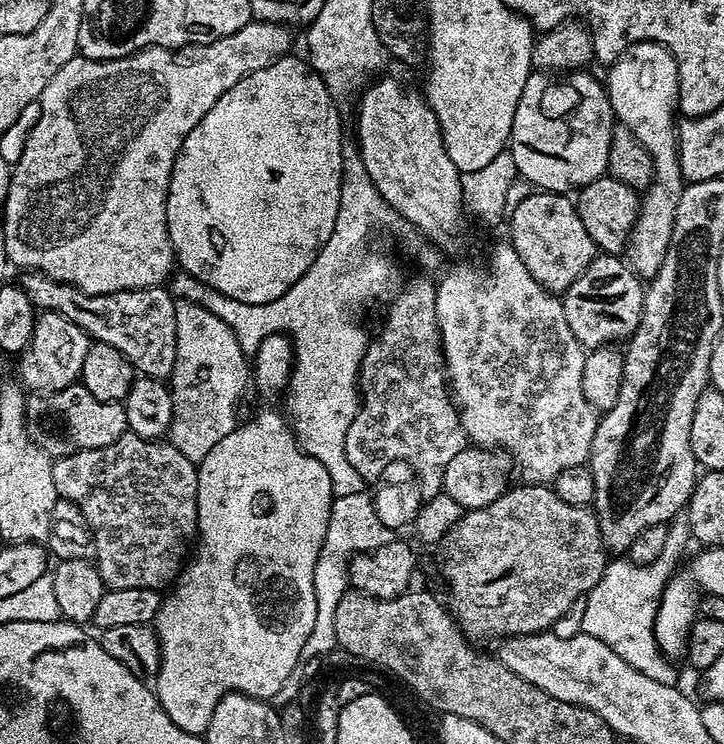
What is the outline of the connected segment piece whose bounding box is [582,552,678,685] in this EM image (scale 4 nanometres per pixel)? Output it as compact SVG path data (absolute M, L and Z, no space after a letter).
M665 552L649 564L635 564L627 558L609 559L604 577L592 587L582 604L583 635L606 642L606 646L610 646L618 658L634 666L634 670L646 674L646 678L654 678L654 682L659 684L677 683L676 668L672 665L675 663L656 645L656 611L660 608L660 598L670 583L676 563L677 557Z

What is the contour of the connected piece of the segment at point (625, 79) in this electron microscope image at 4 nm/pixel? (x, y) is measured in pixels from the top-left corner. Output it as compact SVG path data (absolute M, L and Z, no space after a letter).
M643 40L631 44L617 60L607 69L606 91L615 119L623 127L629 128L634 138L642 145L647 159L650 161L650 171L653 175L651 184L647 185L642 199L638 204L636 221L626 237L629 252L626 253L633 271L643 279L650 280L656 276L665 260L666 250L670 246L670 234L674 230L674 214L678 210L678 198L686 183L680 172L680 150L678 147L678 120L672 117L672 108L677 107L680 90L680 66L672 56L672 51L664 44L656 44L652 40Z

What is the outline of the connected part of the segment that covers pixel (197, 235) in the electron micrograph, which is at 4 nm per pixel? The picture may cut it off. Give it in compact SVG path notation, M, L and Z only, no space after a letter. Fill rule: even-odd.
M285 54L278 60L265 63L263 67L243 76L236 81L236 85L227 88L221 96L217 96L211 104L203 109L180 147L180 153L172 167L172 177L168 187L168 201L166 202L166 218L168 232L176 245L177 255L184 262L184 268L196 280L209 284L216 292L221 292L227 299L241 300L244 303L264 304L277 301L289 287L315 261L316 256L331 236L331 232L338 228L340 211L340 179L342 178L342 154L340 146L342 137L338 132L338 120L332 113L332 100L323 80L312 71L303 59L295 60L292 54Z

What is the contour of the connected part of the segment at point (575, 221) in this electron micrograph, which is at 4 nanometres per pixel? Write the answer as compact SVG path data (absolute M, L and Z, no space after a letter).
M536 190L533 193L533 196L518 201L516 209L514 209L515 204L511 209L513 212L510 243L514 246L518 258L522 260L522 266L526 266L526 270L530 270L532 277L542 287L553 294L563 294L580 277L582 270L586 270L586 266L590 266L590 262L598 255L598 249L590 238L586 226L582 226L582 218L576 213L575 203L567 195L547 190Z

